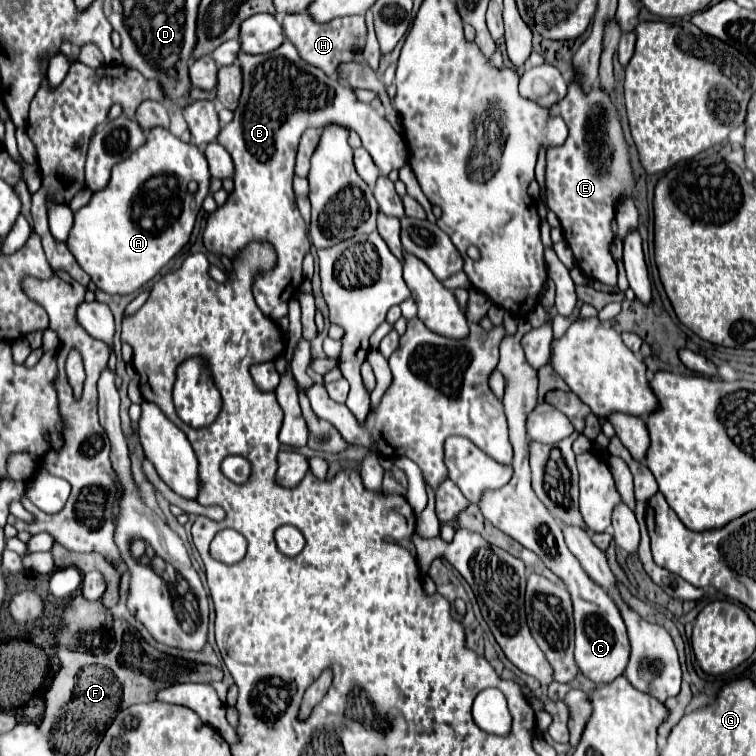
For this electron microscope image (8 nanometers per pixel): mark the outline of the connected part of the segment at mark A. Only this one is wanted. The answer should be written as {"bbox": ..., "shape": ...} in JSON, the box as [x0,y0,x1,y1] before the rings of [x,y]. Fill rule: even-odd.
{"bbox":[68,128,210,294],"shape":[[[152,128],[144,148],[132,152],[112,168],[110,184],[96,192],[92,200],[74,214],[74,228],[68,236],[68,248],[92,282],[108,294],[132,294],[152,280],[190,240],[196,214],[210,194],[210,170],[204,152],[196,144],[186,144],[166,128]]]}

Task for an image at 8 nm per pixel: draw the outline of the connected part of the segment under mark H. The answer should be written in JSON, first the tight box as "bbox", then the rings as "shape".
{"bbox":[282,12,368,76],"shape":[[[310,12],[288,14],[282,22],[282,28],[286,38],[296,46],[300,58],[324,70],[328,76],[336,74],[340,64],[354,62],[362,54],[366,46],[366,32],[368,32],[364,16],[344,16],[344,18],[336,18],[336,20],[320,24],[310,16]]]}

